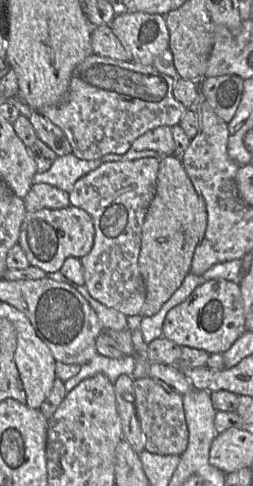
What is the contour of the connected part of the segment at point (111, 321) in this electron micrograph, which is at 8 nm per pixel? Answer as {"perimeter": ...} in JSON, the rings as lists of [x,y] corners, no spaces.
{"perimeter":[[[59,271],[48,274],[46,277],[57,282],[65,283],[75,288],[80,293],[80,295],[88,302],[93,311],[96,313],[104,329],[111,329],[115,331],[127,329],[127,316],[104,306],[103,304],[95,300],[89,294],[85,286],[77,285],[73,281],[69,280],[64,275],[62,275]]]}

